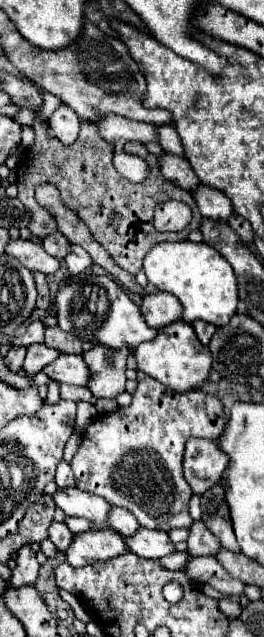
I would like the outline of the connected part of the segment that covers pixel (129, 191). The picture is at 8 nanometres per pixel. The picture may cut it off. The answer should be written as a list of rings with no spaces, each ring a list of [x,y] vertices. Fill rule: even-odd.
[[[35,110],[35,120],[33,120],[33,130],[35,130],[35,144],[33,148],[25,150],[23,156],[19,158],[17,166],[17,188],[19,188],[19,200],[23,206],[29,210],[31,220],[29,220],[29,230],[35,234],[39,240],[51,236],[57,232],[57,222],[51,216],[49,210],[45,210],[37,200],[35,200],[35,188],[39,184],[51,182],[59,188],[63,204],[73,210],[91,230],[93,238],[111,254],[111,258],[129,274],[137,274],[141,270],[145,254],[159,242],[165,240],[185,240],[189,232],[199,230],[203,216],[197,208],[197,202],[191,192],[175,186],[161,174],[159,160],[141,144],[141,142],[127,142],[125,152],[137,154],[145,158],[151,166],[151,174],[143,184],[131,184],[127,182],[121,174],[115,172],[111,164],[113,156],[113,144],[101,138],[99,128],[93,122],[83,122],[81,126],[81,136],[73,146],[65,146],[55,138],[49,138],[47,134],[47,122],[41,118],[41,112]],[[167,200],[181,200],[191,206],[193,210],[193,220],[191,224],[181,230],[181,232],[157,232],[153,226],[153,210],[157,204],[167,202]]]

